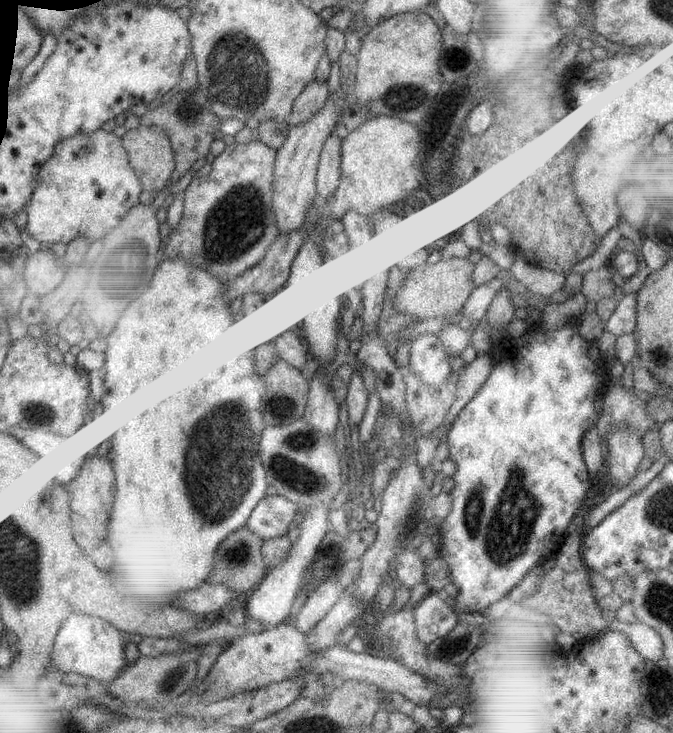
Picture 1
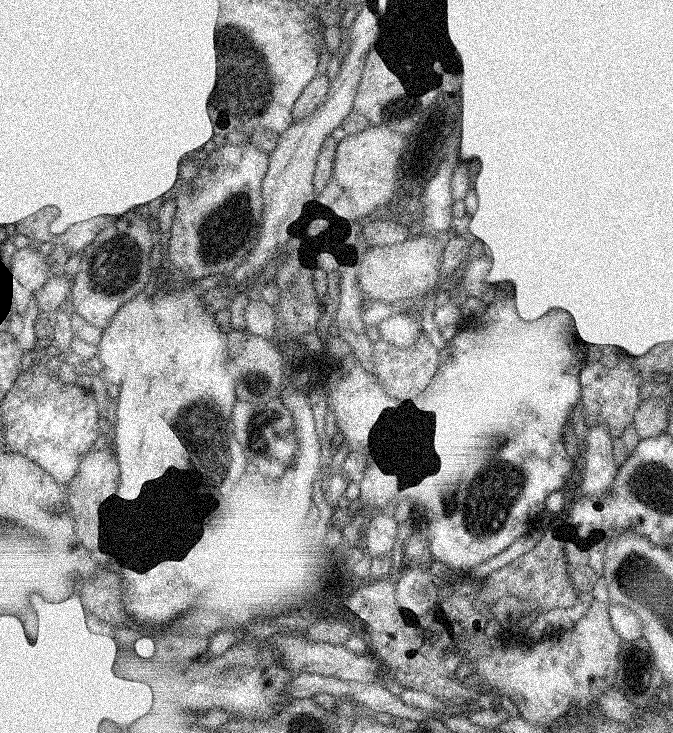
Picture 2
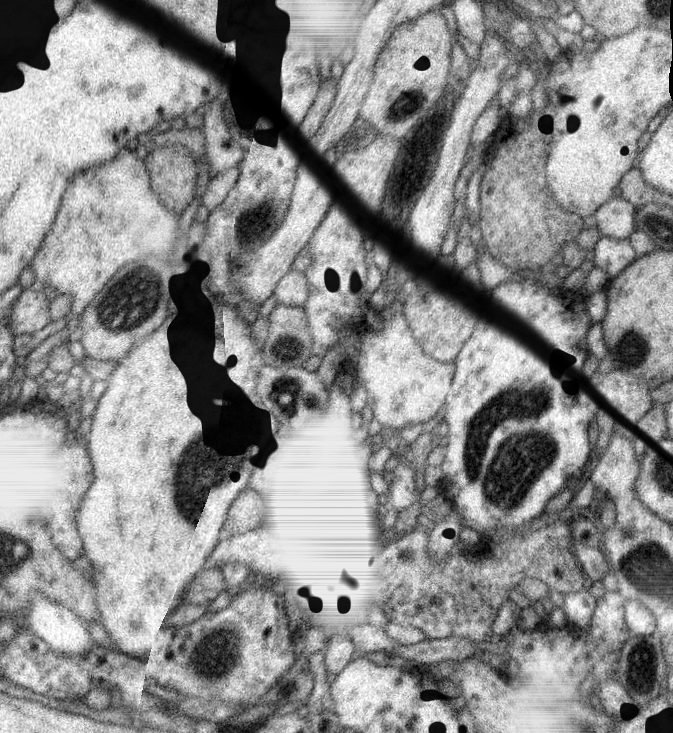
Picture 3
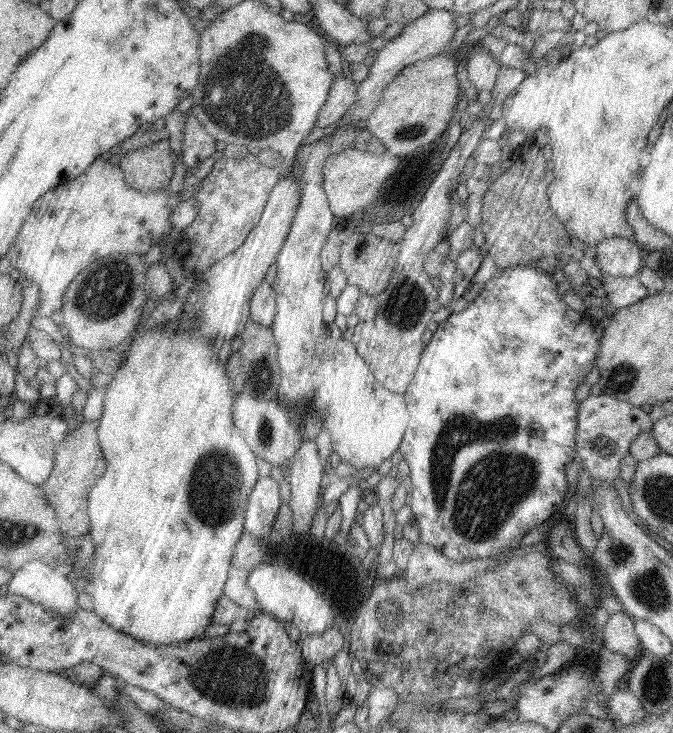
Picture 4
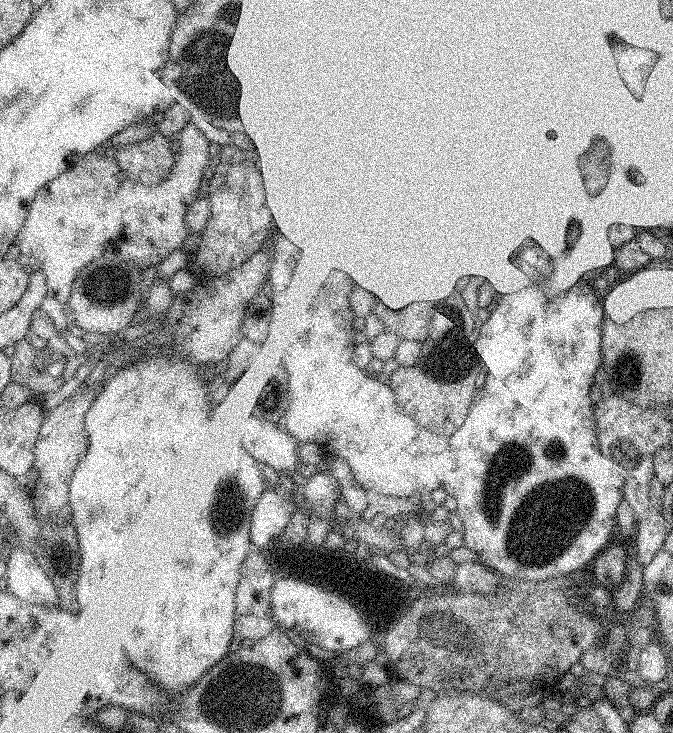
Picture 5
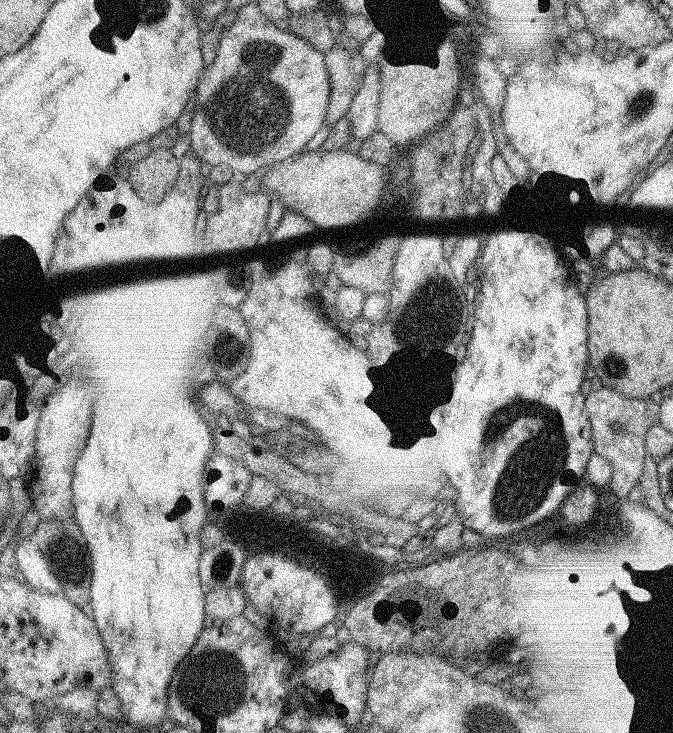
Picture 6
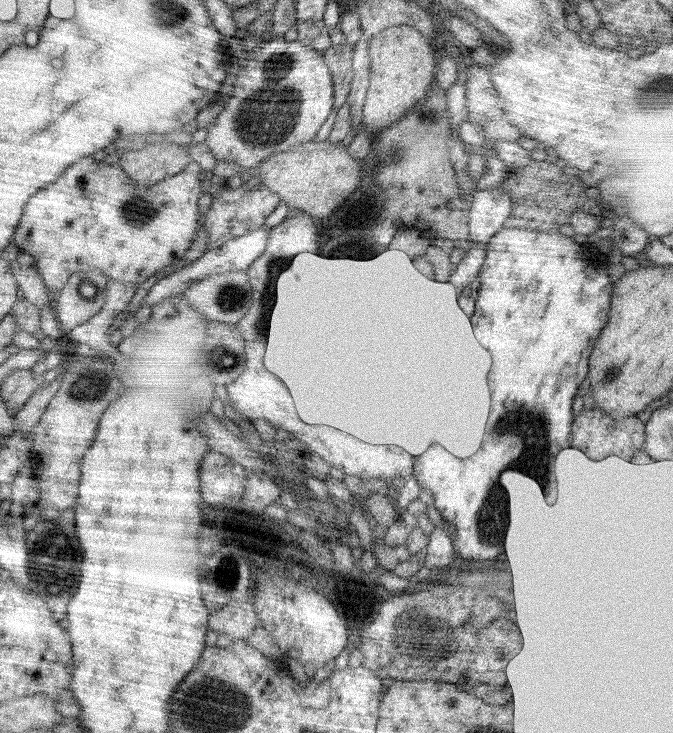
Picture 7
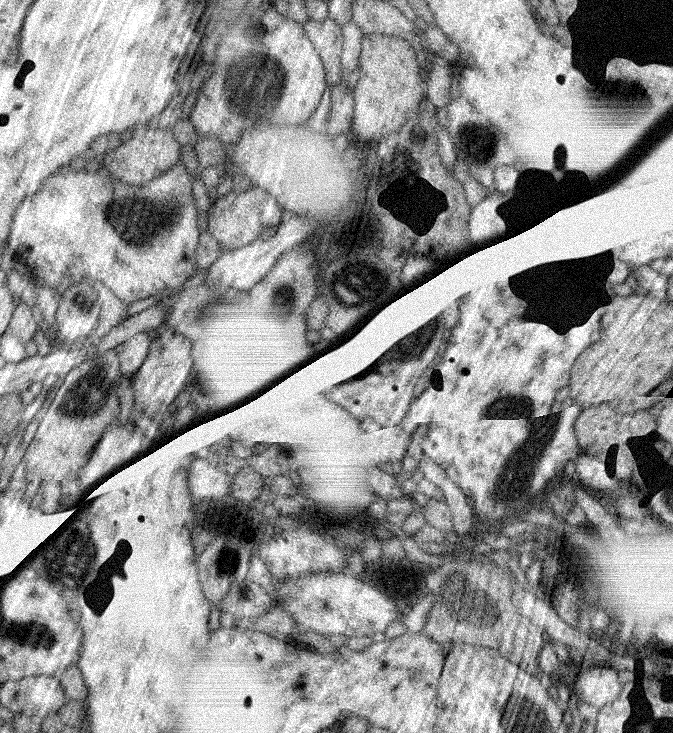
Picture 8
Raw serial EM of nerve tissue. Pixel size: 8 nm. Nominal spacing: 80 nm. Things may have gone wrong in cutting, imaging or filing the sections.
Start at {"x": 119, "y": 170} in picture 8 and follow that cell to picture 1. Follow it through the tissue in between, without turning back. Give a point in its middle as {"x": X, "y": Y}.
{"x": 149, "y": 152}

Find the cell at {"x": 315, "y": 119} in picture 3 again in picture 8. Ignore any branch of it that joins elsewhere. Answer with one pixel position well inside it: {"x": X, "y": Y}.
{"x": 326, "y": 37}

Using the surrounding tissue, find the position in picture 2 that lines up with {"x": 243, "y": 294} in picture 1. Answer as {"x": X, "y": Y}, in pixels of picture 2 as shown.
{"x": 239, "y": 296}

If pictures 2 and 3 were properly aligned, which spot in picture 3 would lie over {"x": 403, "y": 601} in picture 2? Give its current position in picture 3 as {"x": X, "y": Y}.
{"x": 425, "y": 562}

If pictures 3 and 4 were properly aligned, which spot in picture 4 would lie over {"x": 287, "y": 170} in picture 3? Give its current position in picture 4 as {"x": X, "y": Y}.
{"x": 260, "y": 192}

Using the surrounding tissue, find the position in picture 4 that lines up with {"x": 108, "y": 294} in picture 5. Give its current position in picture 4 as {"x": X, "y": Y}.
{"x": 98, "y": 304}

